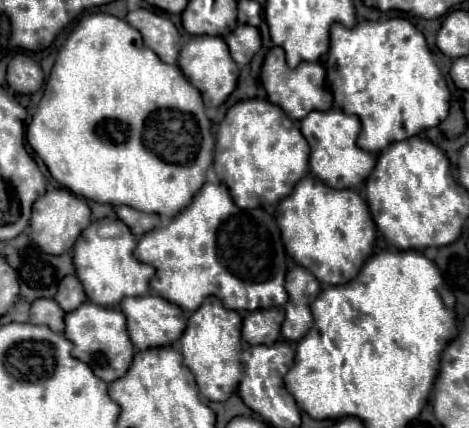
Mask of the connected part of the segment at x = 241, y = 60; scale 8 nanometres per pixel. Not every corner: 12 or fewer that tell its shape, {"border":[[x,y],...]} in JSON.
{"border":[[238,26],[226,38],[236,64],[244,66],[260,50],[254,26]]}

